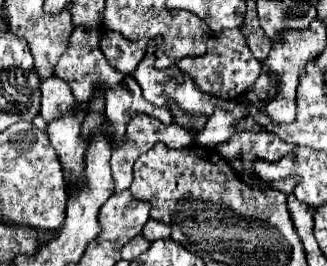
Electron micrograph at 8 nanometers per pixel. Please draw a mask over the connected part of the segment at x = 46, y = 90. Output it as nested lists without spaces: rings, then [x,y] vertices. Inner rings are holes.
[[[51,76],[49,80],[41,82],[41,108],[39,114],[43,116],[43,120],[49,124],[51,120],[57,120],[65,114],[77,112],[75,110],[75,98],[71,94],[71,88],[67,88],[67,84],[63,80],[59,80],[57,76]]]

